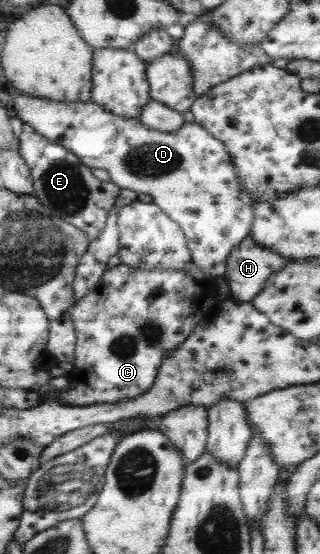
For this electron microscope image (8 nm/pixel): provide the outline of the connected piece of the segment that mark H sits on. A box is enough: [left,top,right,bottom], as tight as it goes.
[225,235,292,303]

